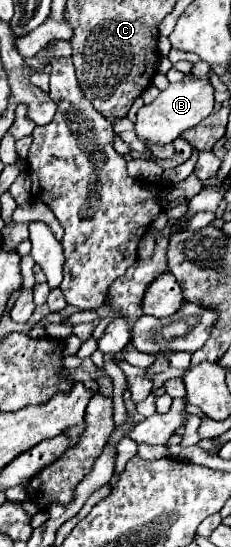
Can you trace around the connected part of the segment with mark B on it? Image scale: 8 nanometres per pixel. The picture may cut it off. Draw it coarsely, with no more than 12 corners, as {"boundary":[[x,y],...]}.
{"boundary":[[209,79],[171,83],[139,109],[145,143],[173,143],[213,111]]}

